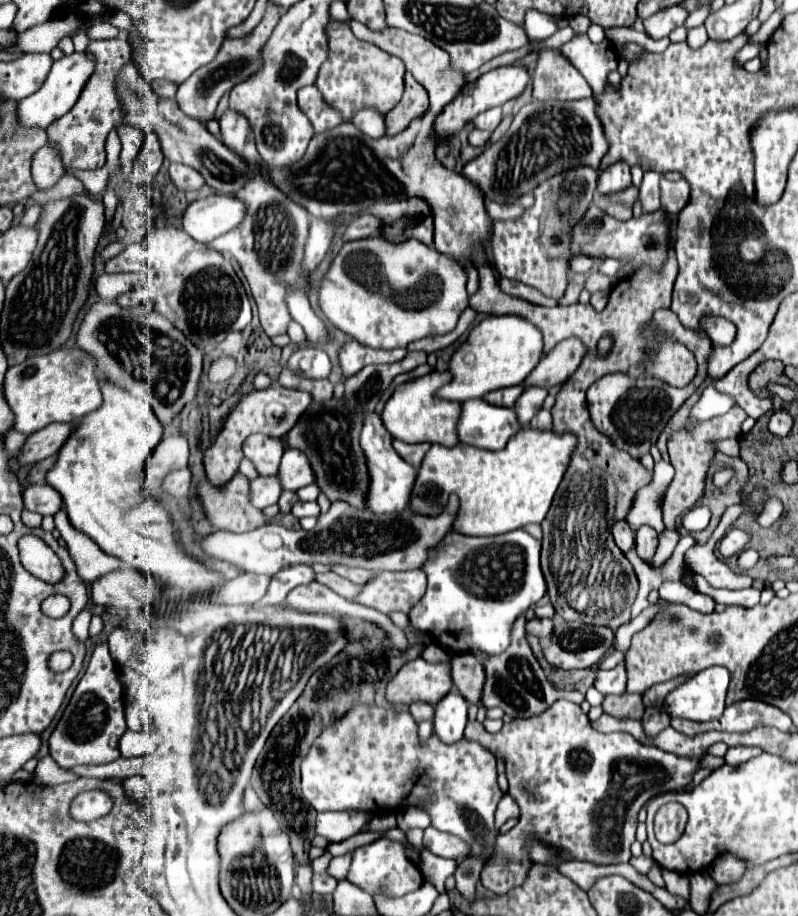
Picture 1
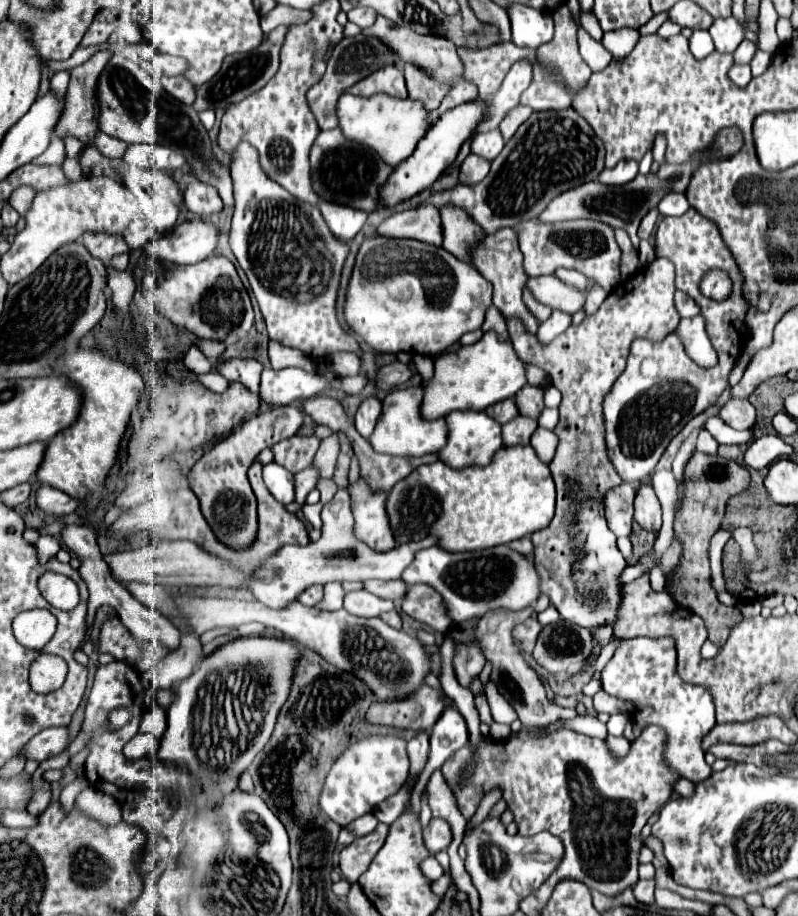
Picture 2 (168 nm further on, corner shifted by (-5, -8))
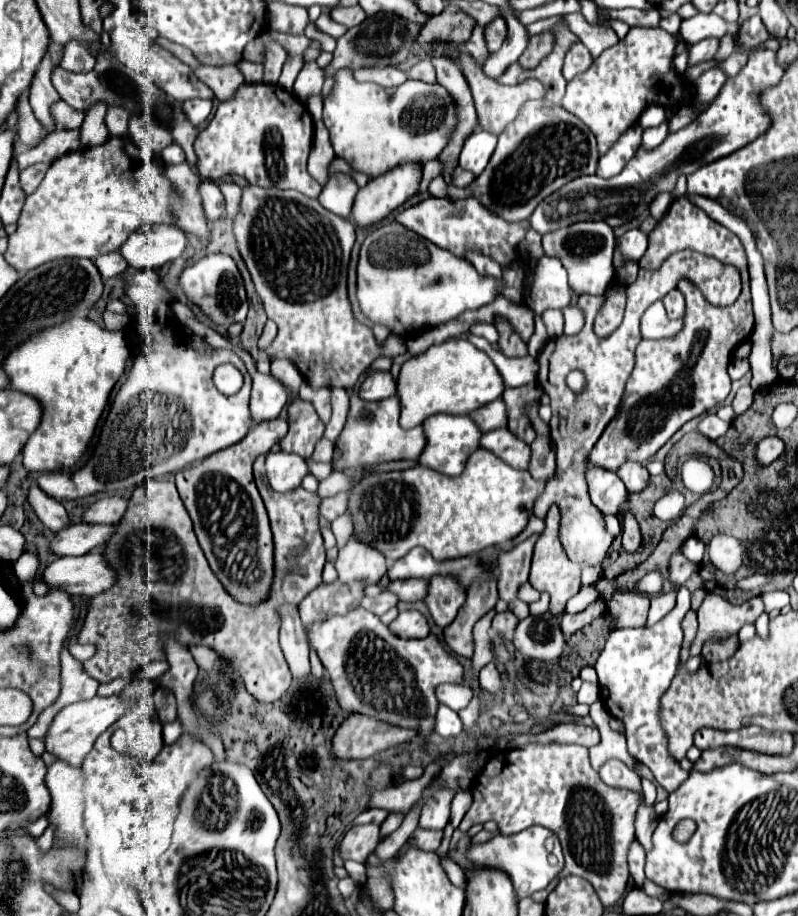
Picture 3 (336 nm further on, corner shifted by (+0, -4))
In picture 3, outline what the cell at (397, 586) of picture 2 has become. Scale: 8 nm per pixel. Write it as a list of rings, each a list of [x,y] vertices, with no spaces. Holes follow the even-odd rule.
[[[397,579],[397,581],[389,581],[385,591],[395,593],[399,601],[415,603],[421,601],[421,597],[425,597],[425,585],[427,579]]]

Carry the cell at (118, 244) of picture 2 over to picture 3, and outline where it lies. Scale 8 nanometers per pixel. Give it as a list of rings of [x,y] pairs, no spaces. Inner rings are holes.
[[[119,251],[99,255],[99,257],[95,259],[95,265],[97,265],[99,273],[103,275],[103,279],[115,277],[115,275],[119,275],[119,273],[123,273],[123,271],[127,269],[127,261],[121,257]]]

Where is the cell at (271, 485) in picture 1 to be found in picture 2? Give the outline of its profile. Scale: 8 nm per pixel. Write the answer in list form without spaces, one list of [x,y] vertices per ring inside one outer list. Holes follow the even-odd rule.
[[[278,463],[264,465],[264,483],[268,491],[284,505],[294,501],[294,475]]]

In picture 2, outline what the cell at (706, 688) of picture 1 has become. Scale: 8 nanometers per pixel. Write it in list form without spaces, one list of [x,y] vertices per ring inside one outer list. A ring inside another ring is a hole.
[[[634,637],[618,639],[614,657],[604,667],[602,689],[618,699],[634,703],[632,719],[646,729],[648,725],[658,725],[666,733],[664,761],[680,777],[698,783],[710,777],[710,765],[704,761],[704,751],[700,747],[702,737],[716,725],[714,701],[706,687],[696,687],[684,683],[676,673],[676,645],[672,637]]]

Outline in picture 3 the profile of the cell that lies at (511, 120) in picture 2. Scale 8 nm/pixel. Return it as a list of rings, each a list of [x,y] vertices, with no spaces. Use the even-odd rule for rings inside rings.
[[[461,53],[461,65],[463,65],[465,79],[467,79],[469,87],[471,87],[473,99],[475,99],[475,109],[477,109],[479,125],[481,125],[481,129],[485,129],[489,133],[501,135],[503,129],[519,115],[519,111],[521,111],[525,101],[529,101],[529,99],[543,99],[543,85],[537,79],[527,79],[527,81],[519,83],[519,85],[505,87],[505,85],[499,85],[497,81],[493,81],[489,77],[485,77],[481,73],[481,67],[471,61],[469,53]]]

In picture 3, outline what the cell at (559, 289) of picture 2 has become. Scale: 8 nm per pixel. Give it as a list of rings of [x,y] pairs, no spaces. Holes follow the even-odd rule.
[[[395,221],[371,231],[361,245],[357,263],[359,307],[373,325],[387,327],[393,337],[417,337],[421,331],[457,319],[465,311],[493,303],[503,289],[503,281],[477,273],[467,259],[455,257]]]

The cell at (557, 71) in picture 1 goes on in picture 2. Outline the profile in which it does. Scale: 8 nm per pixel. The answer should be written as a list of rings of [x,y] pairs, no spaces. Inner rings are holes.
[[[560,5],[552,17],[556,25],[554,41],[538,49],[538,59],[546,67],[554,65],[564,77],[564,81],[576,91],[582,85],[586,85],[588,77],[592,75],[590,67],[586,65],[586,61],[582,61],[578,53],[578,41],[576,41],[578,27],[574,21],[570,21],[570,11],[566,5]]]

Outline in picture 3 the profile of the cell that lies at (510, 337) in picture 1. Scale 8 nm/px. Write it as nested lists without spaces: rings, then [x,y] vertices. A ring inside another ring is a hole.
[[[449,339],[431,345],[425,353],[415,355],[403,363],[397,377],[397,395],[401,395],[401,427],[409,429],[421,425],[435,413],[469,415],[477,407],[501,397],[505,383],[487,353],[471,345],[467,339]]]

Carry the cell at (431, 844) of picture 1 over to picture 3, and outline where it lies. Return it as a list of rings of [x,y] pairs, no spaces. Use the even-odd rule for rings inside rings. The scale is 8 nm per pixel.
[[[437,793],[433,801],[429,801],[421,813],[419,827],[421,829],[435,829],[441,831],[449,823],[449,805],[455,793]]]

